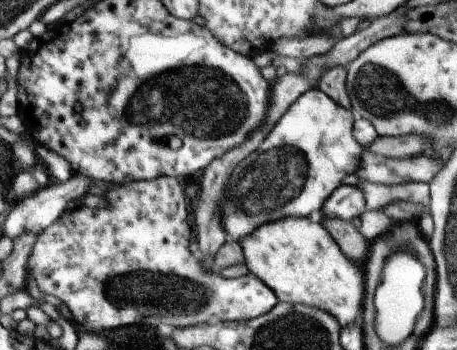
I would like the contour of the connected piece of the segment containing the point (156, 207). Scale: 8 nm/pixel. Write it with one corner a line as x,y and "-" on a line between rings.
164,176
152,181
133,181
106,190
106,207
68,208
58,221
39,234
28,258
29,269
40,291
57,296
71,310
77,324
90,333
131,325
171,330
213,321
246,321
270,312
278,299
260,277
250,273
239,278
224,278
218,271
208,271
202,260
192,255
193,206
183,185
179,178

